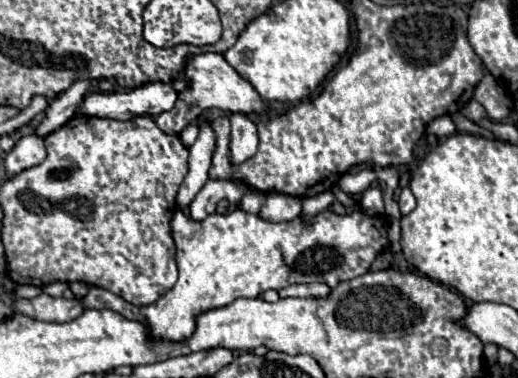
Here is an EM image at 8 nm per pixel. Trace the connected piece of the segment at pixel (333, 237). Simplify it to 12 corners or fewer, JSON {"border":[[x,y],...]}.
{"border":[[387,215],[173,221],[177,283],[151,305],[91,287],[183,341],[195,315],[289,283],[355,279]]}

